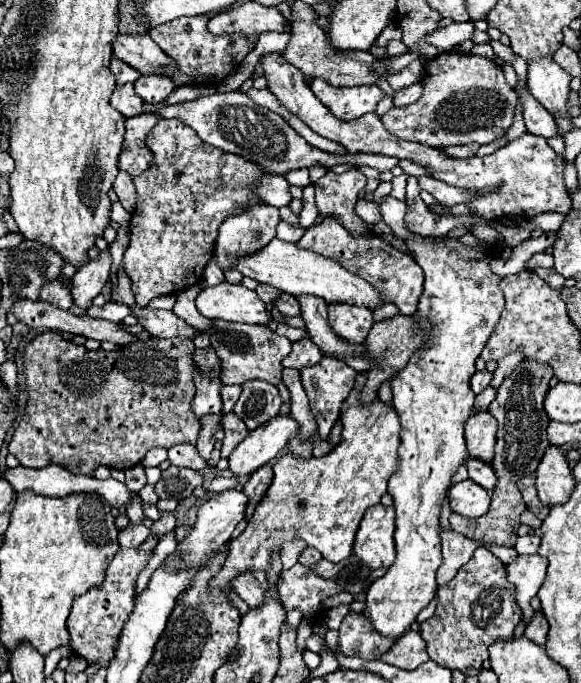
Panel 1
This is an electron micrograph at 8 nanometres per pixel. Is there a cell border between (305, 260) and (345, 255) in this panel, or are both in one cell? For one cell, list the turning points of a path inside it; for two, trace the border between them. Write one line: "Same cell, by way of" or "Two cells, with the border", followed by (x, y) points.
Two cells, with the border (298, 244), (298, 247), (315, 251), (324, 257), (337, 261), (344, 269), (354, 272), (354, 275), (359, 275), (362, 279), (365, 279), (382, 296)

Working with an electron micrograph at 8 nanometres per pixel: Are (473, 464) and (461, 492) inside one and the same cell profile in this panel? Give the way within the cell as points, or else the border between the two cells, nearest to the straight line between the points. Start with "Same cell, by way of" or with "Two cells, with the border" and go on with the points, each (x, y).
Two cells, with the border (469, 478), (472, 481), (474, 481), (474, 483), (477, 483), (480, 487), (486, 489), (486, 491), (488, 491), (489, 494), (491, 494)

